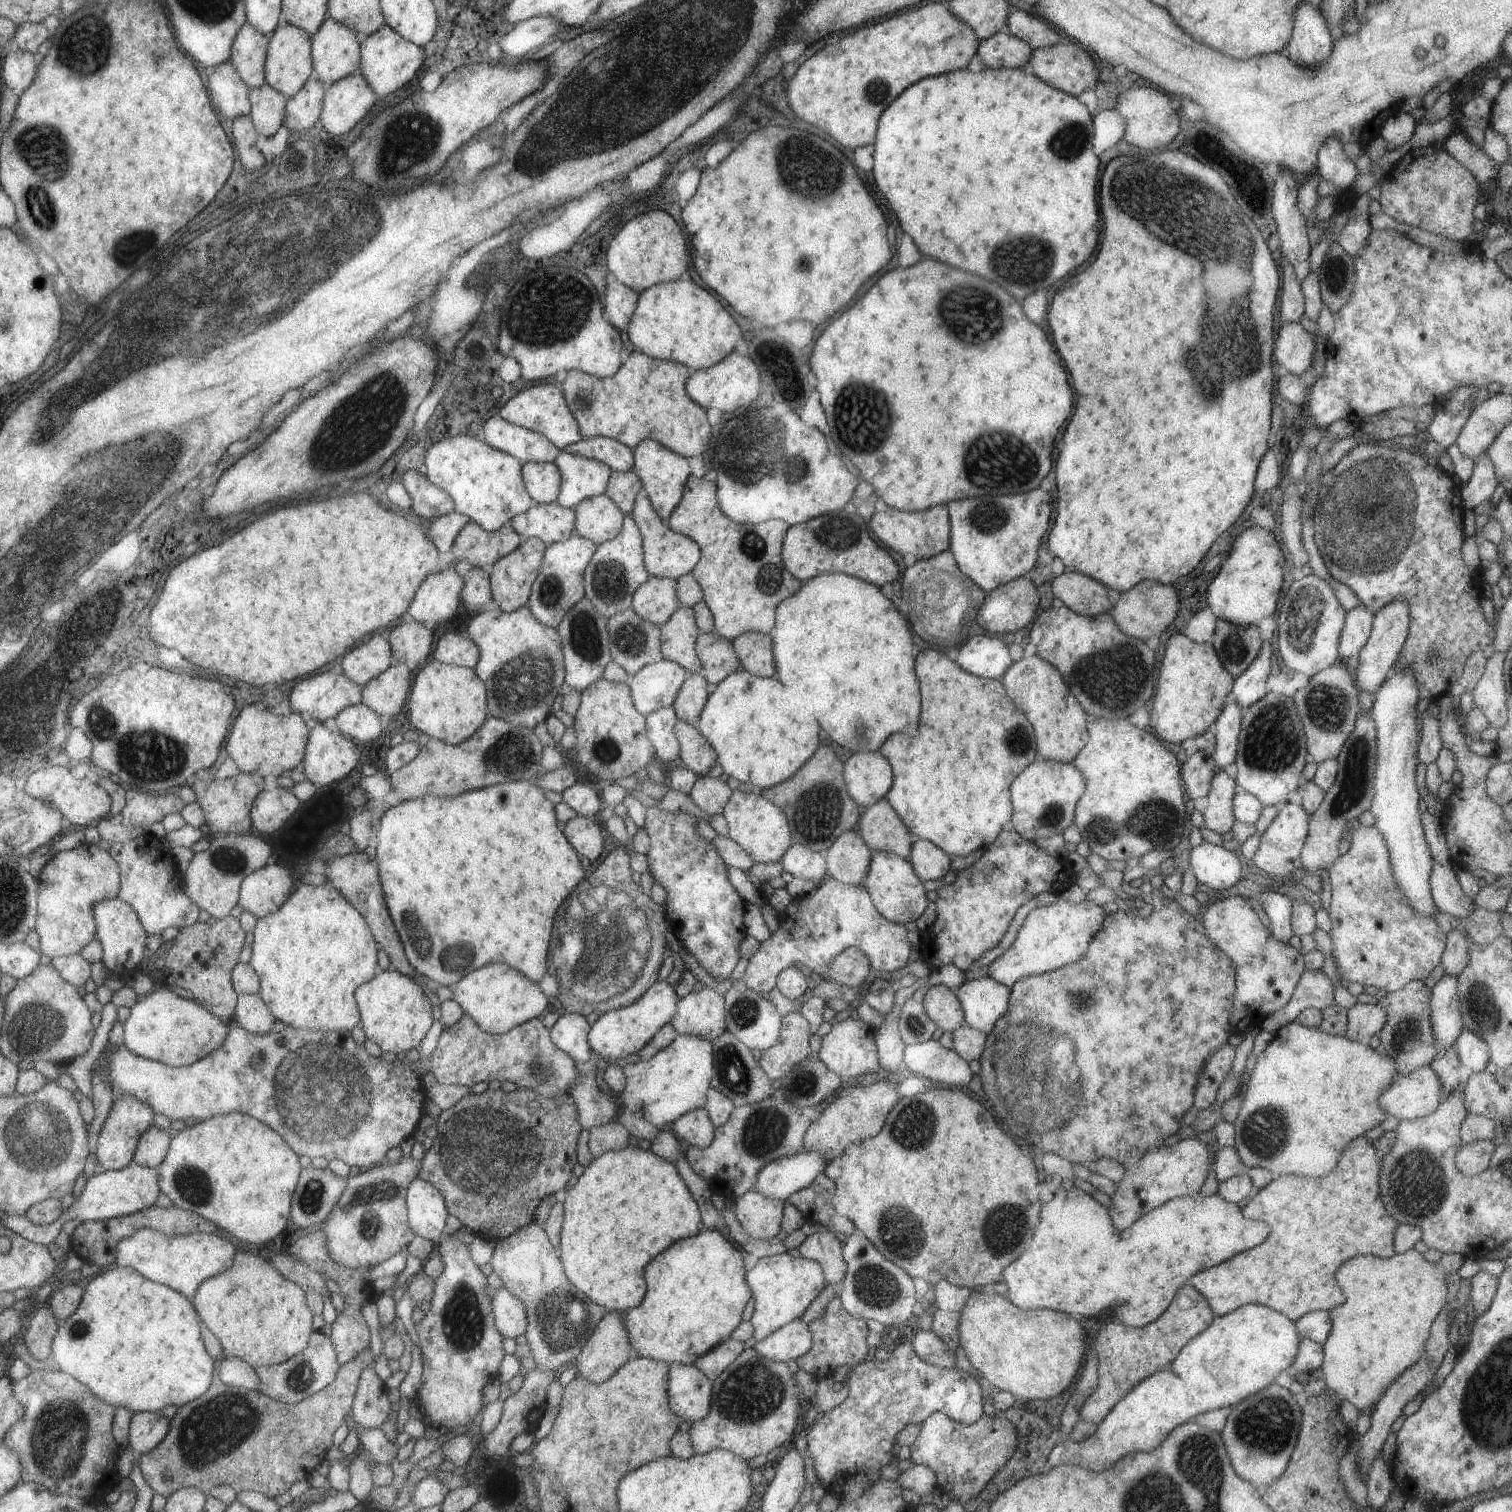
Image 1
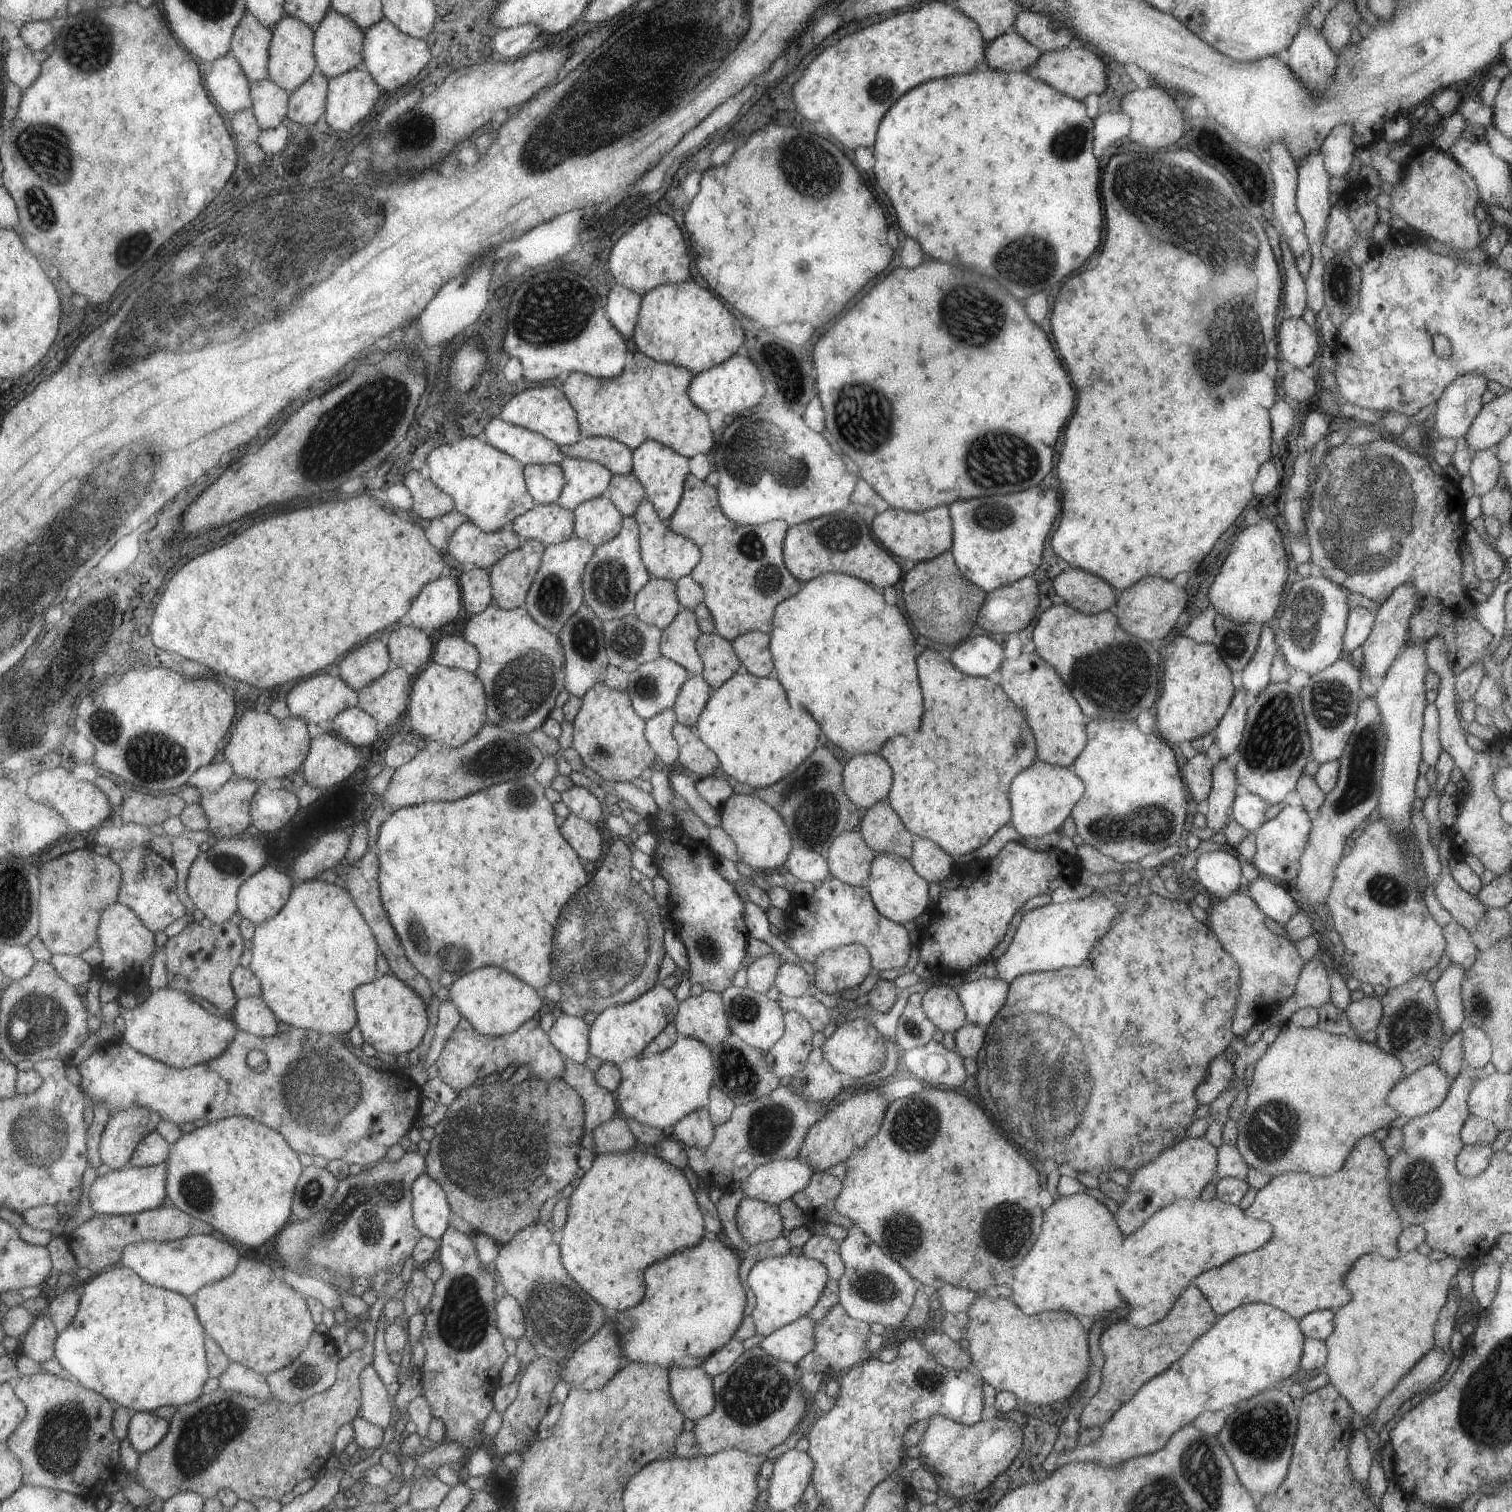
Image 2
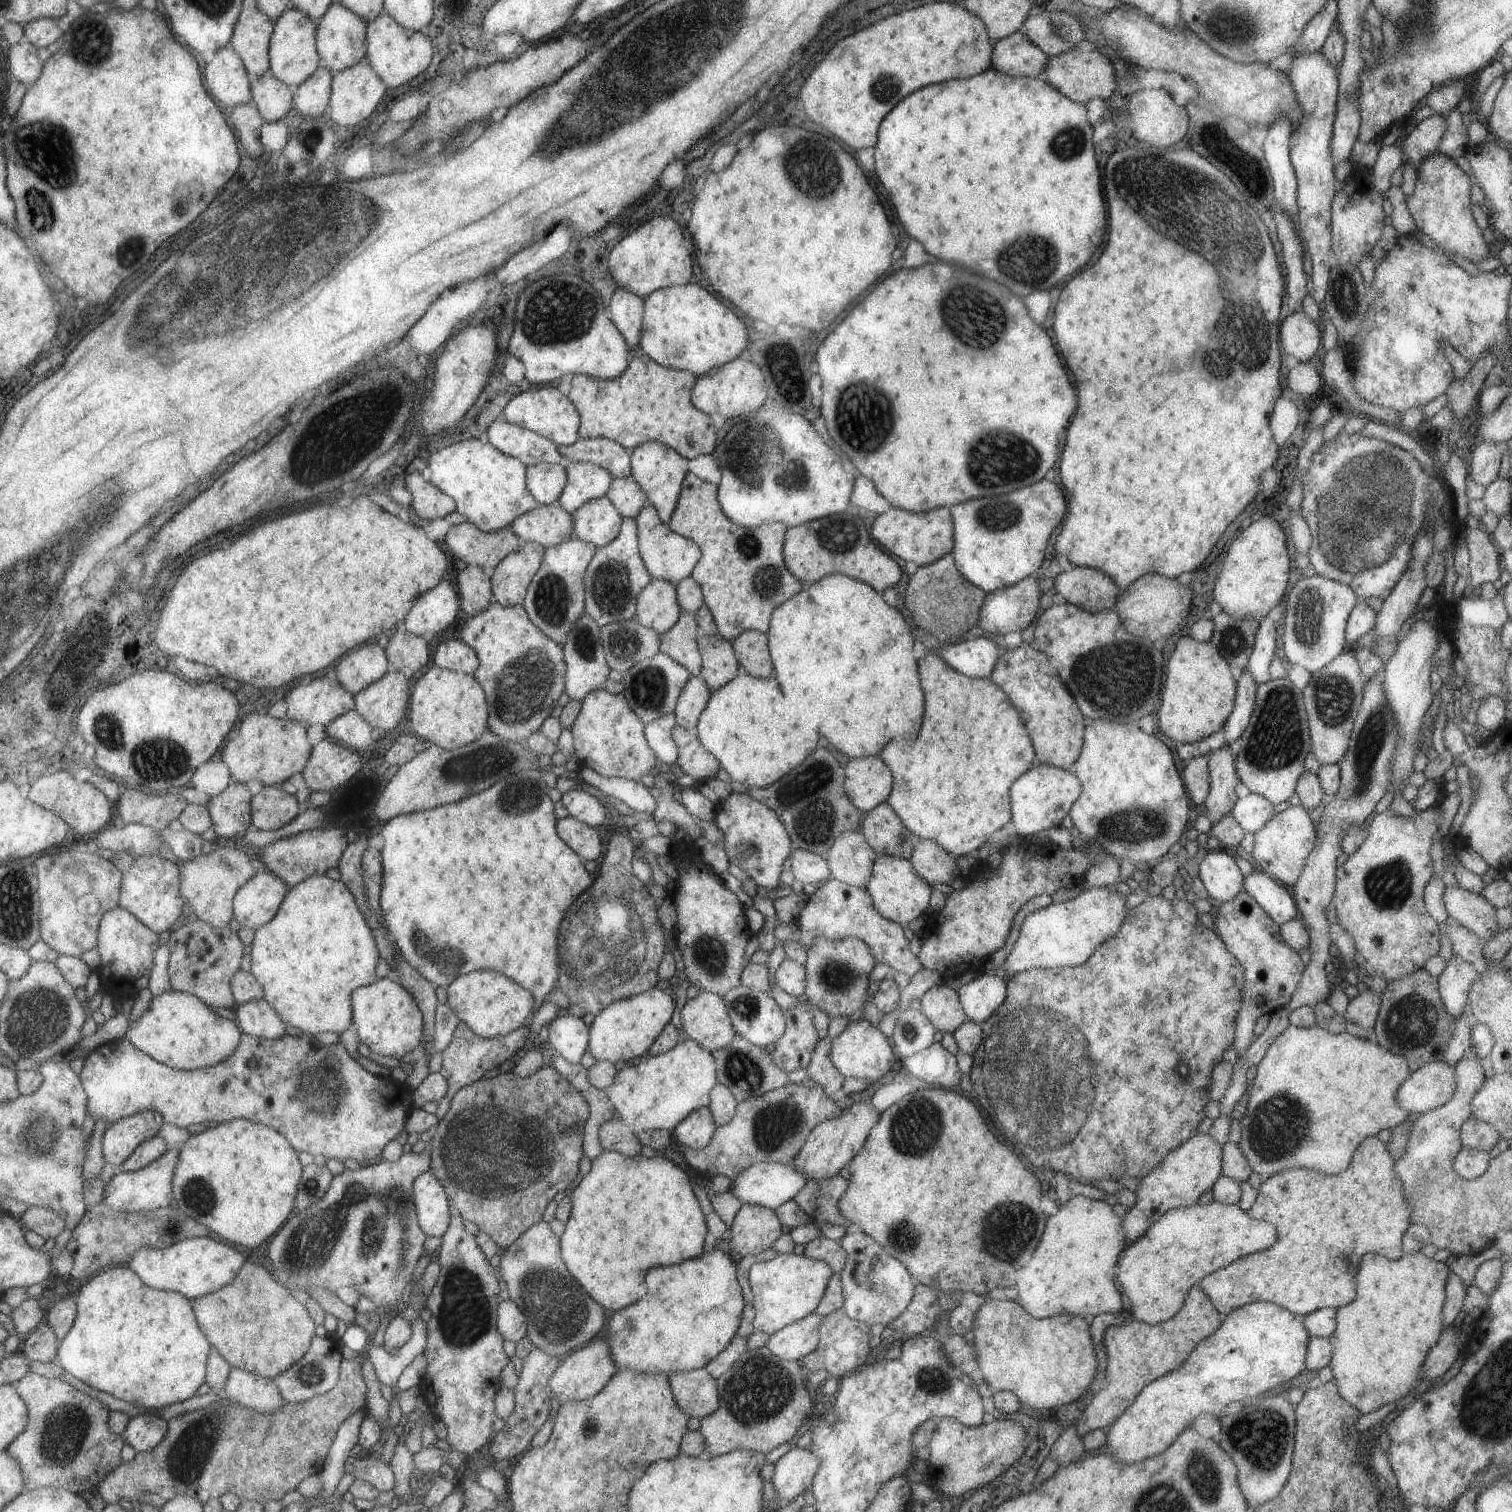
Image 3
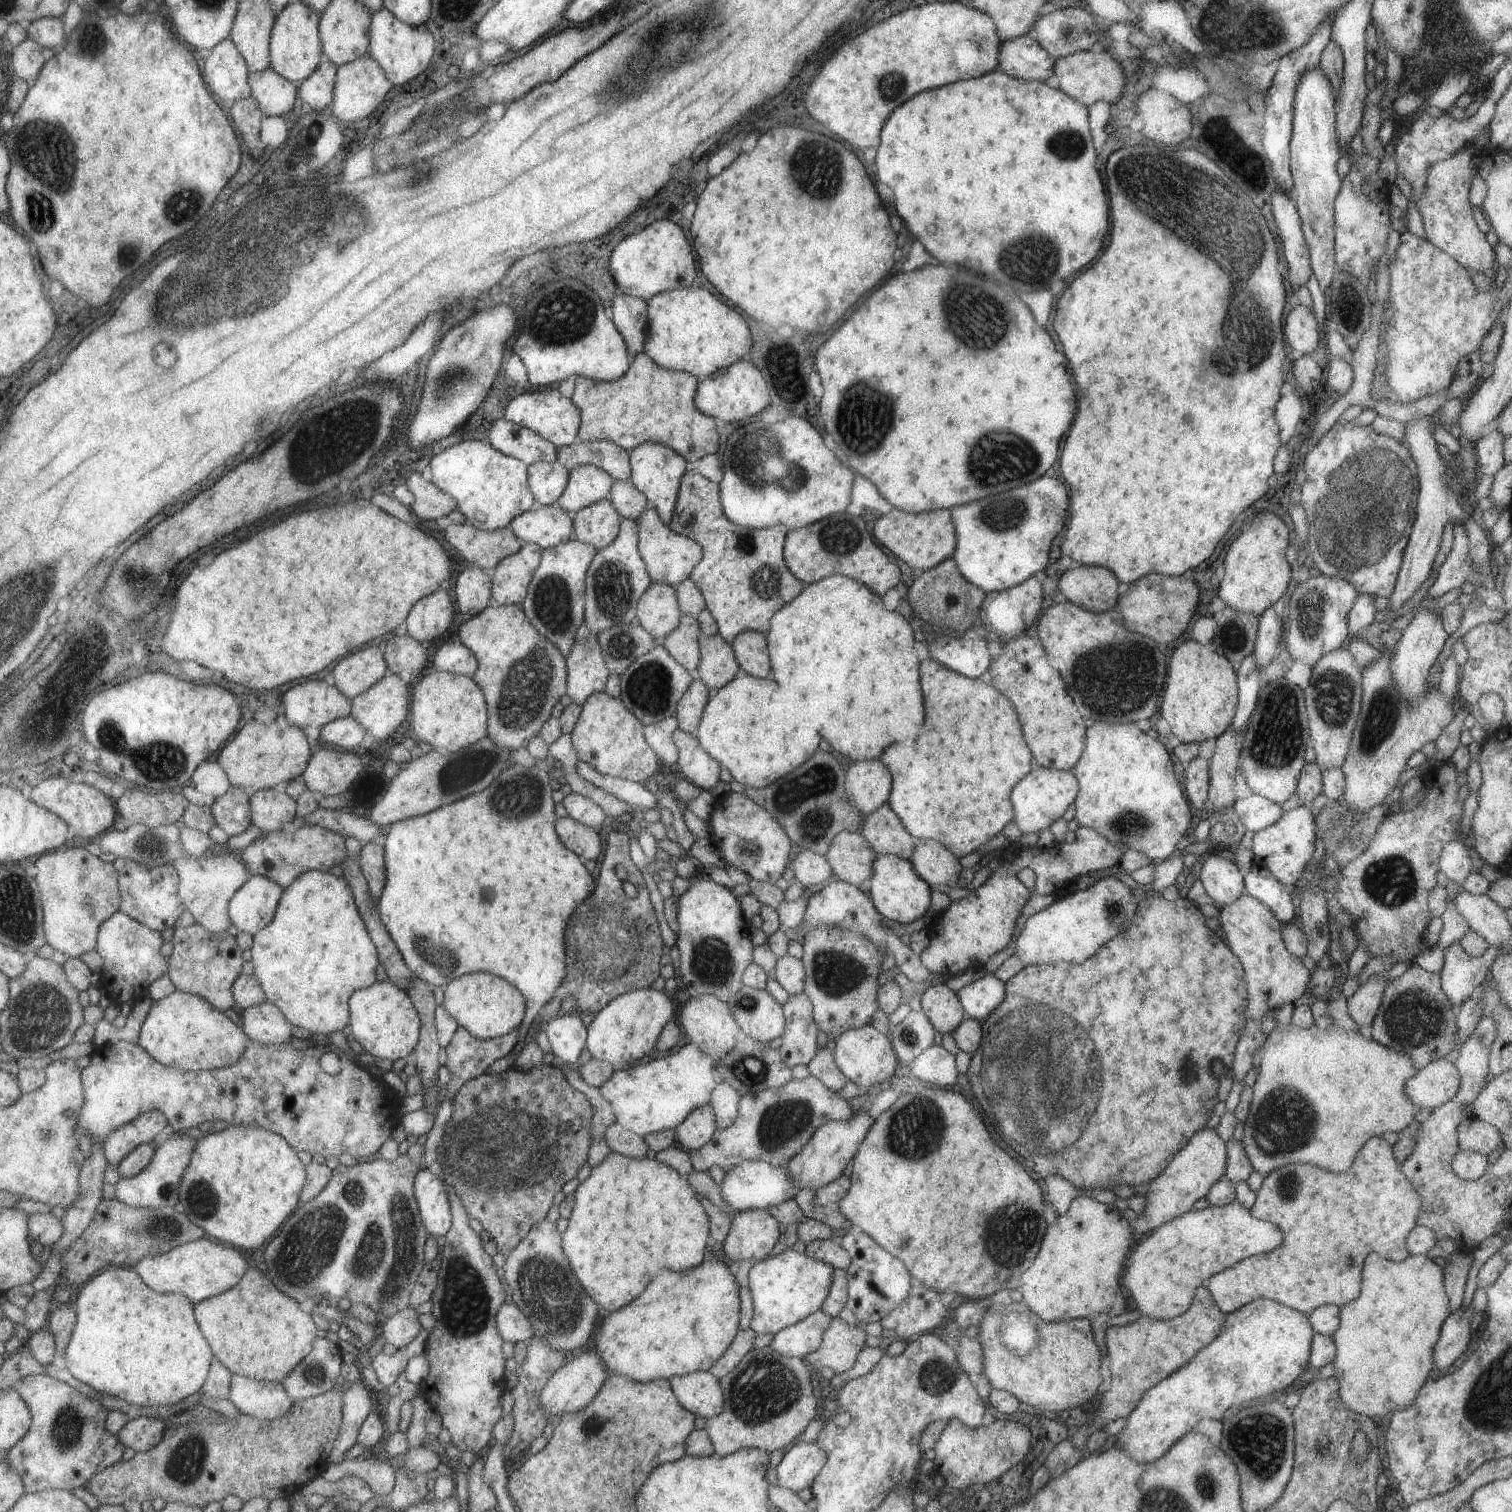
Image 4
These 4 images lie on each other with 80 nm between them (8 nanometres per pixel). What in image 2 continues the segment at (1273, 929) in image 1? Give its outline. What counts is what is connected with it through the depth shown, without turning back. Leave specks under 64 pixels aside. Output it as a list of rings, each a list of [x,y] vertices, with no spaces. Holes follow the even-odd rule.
[[[1259,874],[1257,880],[1249,883],[1247,895],[1261,910],[1261,913],[1279,924],[1285,926],[1291,916],[1300,908],[1299,904],[1281,888],[1281,884]]]

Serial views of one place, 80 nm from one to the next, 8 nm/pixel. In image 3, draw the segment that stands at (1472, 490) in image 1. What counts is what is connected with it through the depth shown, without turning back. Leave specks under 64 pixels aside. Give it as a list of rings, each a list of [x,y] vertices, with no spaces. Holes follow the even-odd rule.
[[[1479,442],[1471,452],[1467,475],[1475,484],[1483,487],[1489,486],[1495,481],[1495,478],[1498,478],[1501,456],[1500,445]]]

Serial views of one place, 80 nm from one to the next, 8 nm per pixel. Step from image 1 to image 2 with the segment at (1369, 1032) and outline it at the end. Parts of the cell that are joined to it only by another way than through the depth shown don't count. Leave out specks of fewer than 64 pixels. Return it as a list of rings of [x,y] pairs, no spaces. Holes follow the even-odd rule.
[[[1367,996],[1360,1001],[1352,1001],[1345,1008],[1349,1026],[1355,1029],[1354,1037],[1367,1031],[1374,1031],[1381,1022],[1382,1007],[1377,997]]]

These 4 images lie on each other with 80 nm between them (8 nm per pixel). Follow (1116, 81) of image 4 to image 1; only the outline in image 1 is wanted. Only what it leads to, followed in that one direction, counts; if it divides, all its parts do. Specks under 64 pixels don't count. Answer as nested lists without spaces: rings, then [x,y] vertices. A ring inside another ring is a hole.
[[[1061,41],[1051,46],[1033,50],[1029,63],[1023,68],[1025,73],[1039,78],[1053,89],[1061,90],[1068,96],[1077,97],[1085,88],[1094,89],[1098,80],[1098,69],[1091,56],[1075,44],[1063,44]]]

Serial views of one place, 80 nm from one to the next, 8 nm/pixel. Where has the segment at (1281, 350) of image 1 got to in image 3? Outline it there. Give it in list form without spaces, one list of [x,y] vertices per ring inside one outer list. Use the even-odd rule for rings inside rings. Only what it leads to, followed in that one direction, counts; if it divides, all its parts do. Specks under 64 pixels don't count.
[[[1290,311],[1280,322],[1280,345],[1286,354],[1298,361],[1307,361],[1319,348],[1321,328],[1301,311]]]

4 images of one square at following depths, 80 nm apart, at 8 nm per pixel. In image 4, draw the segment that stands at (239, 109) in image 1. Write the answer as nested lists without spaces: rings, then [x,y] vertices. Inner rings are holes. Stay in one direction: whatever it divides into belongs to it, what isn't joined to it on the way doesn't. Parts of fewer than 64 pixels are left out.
[[[229,37],[210,48],[203,62],[203,82],[222,104],[231,104],[251,95],[249,73],[244,58]]]

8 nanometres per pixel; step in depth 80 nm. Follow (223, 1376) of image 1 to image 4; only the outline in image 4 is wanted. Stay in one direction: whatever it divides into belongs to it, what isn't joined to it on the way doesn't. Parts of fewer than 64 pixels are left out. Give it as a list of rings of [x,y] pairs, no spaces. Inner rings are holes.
[[[231,1374],[229,1400],[242,1414],[257,1420],[273,1420],[291,1408],[292,1400],[279,1382],[257,1381]]]

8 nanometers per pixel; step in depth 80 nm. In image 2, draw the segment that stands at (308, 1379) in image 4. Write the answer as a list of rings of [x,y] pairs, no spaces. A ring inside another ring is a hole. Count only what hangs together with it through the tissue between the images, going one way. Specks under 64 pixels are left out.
[[[313,1332],[307,1347],[299,1354],[298,1358],[295,1358],[291,1364],[287,1364],[280,1370],[263,1375],[263,1378],[265,1378],[267,1386],[269,1386],[269,1392],[271,1392],[273,1399],[278,1402],[296,1404],[319,1392],[323,1392],[323,1390],[327,1390],[333,1385],[336,1378],[338,1360],[335,1346],[328,1336]]]

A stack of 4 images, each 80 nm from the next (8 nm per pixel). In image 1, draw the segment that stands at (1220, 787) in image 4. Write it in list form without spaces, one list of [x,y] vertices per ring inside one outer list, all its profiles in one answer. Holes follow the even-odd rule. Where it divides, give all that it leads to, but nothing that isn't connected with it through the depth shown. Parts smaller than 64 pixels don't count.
[[[1223,769],[1215,772],[1207,796],[1207,808],[1202,814],[1205,829],[1218,835],[1230,831],[1234,822],[1232,799],[1235,786],[1236,783],[1225,774]]]

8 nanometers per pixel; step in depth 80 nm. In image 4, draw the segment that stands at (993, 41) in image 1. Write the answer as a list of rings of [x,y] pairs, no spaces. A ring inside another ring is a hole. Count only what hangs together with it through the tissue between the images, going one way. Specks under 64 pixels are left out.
[[[1023,35],[1000,42],[998,68],[1007,76],[1026,81],[1041,81],[1054,74],[1054,58],[1031,36]]]

